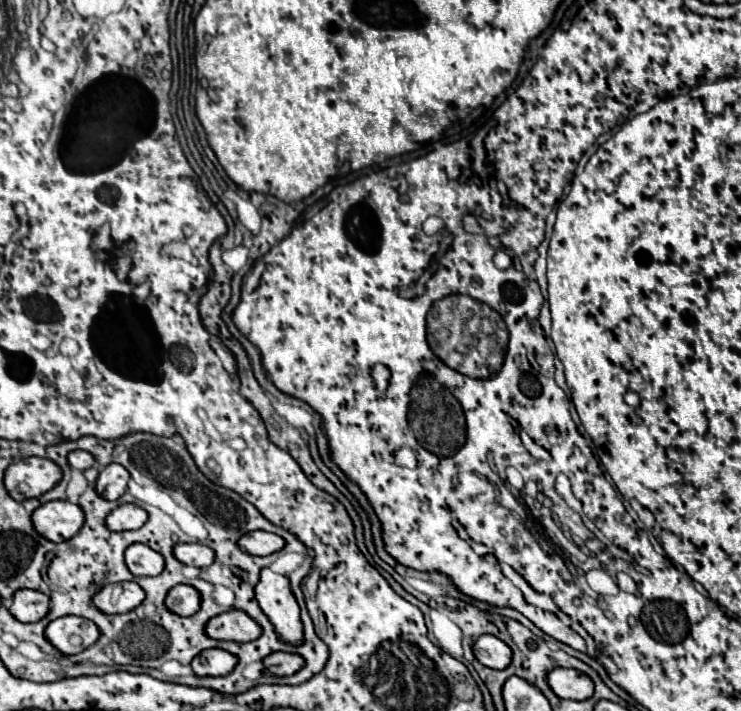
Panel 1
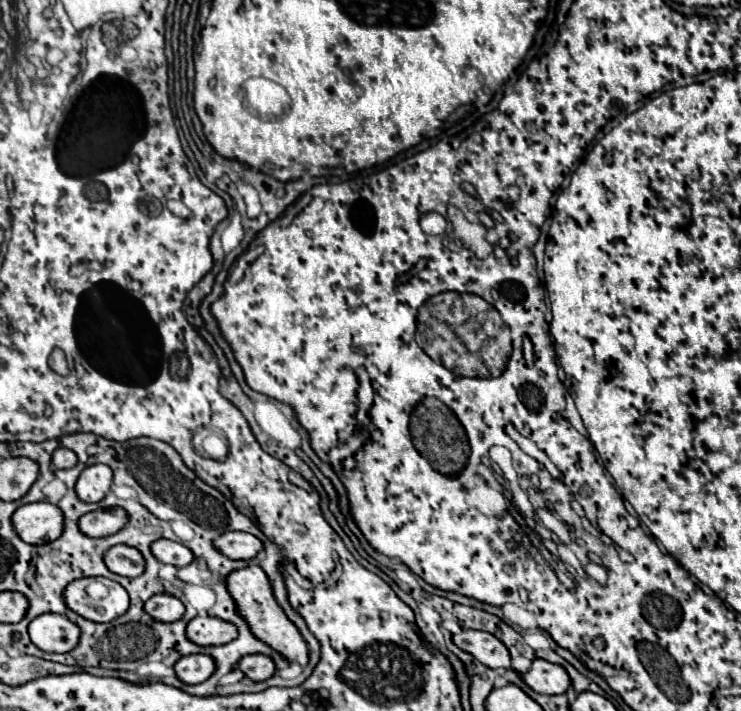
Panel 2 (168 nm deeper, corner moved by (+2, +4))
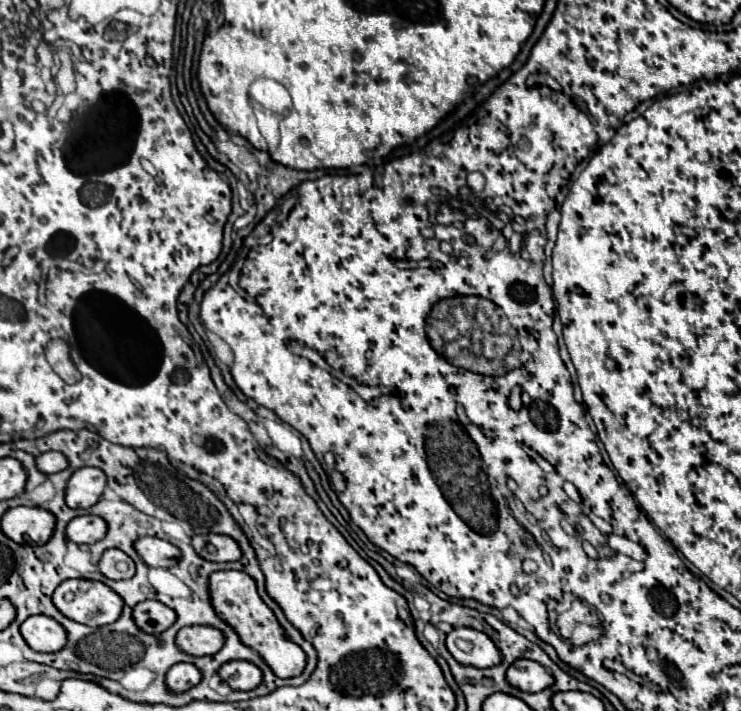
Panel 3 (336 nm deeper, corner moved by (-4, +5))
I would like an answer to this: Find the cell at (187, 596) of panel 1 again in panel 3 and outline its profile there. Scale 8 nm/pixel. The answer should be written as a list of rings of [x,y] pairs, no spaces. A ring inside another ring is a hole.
[[[144,600],[134,608],[136,624],[148,634],[160,634],[176,620],[176,612],[158,600]]]

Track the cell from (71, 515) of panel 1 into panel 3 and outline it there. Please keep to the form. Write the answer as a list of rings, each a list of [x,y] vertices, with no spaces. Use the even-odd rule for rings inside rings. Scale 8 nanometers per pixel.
[[[40,506],[10,508],[2,516],[2,532],[18,544],[46,544],[54,534],[54,514]]]

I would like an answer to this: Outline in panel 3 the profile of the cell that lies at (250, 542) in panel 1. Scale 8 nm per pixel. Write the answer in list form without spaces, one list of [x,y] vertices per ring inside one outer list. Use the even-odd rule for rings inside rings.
[[[204,534],[192,538],[194,550],[212,562],[236,562],[242,558],[242,550],[238,548],[238,542],[224,534]]]

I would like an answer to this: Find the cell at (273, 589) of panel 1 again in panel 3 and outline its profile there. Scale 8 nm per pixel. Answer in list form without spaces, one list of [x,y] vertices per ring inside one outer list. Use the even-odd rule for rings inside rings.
[[[238,570],[214,572],[210,576],[210,594],[216,614],[238,632],[240,640],[246,646],[260,652],[260,656],[266,660],[266,664],[274,670],[278,678],[292,678],[304,672],[306,666],[304,650],[286,636],[286,630],[280,626],[274,612],[260,598],[252,576],[246,576],[246,572],[238,572]]]

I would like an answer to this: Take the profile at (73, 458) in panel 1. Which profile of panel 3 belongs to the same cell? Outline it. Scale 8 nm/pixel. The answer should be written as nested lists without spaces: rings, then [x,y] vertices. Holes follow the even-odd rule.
[[[44,452],[36,458],[36,464],[44,474],[56,474],[68,468],[68,458],[62,452]]]

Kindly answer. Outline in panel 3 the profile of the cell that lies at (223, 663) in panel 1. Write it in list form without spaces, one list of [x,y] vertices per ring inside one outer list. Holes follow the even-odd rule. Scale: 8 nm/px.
[[[180,662],[180,664],[174,664],[168,674],[166,674],[166,686],[172,690],[172,692],[184,692],[184,690],[190,690],[194,688],[196,684],[200,684],[202,680],[202,672],[190,664],[190,662]]]

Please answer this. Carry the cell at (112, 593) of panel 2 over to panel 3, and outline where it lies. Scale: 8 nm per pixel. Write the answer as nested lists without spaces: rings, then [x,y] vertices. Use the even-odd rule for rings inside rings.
[[[64,580],[52,594],[56,608],[82,624],[106,626],[118,620],[124,600],[104,582],[98,580]]]

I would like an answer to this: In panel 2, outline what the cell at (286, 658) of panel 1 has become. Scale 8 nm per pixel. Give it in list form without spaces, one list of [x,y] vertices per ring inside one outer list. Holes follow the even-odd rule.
[[[246,655],[238,661],[238,667],[244,677],[248,677],[250,681],[264,681],[268,677],[272,677],[272,673],[276,673],[272,659],[268,657],[260,657],[260,655]]]

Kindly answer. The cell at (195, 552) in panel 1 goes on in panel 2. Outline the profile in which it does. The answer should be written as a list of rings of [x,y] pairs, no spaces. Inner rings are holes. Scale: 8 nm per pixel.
[[[168,539],[154,541],[150,545],[150,551],[160,563],[168,563],[174,567],[184,567],[192,561],[192,551],[188,547],[184,547],[182,543],[176,543],[176,541],[168,541]]]

